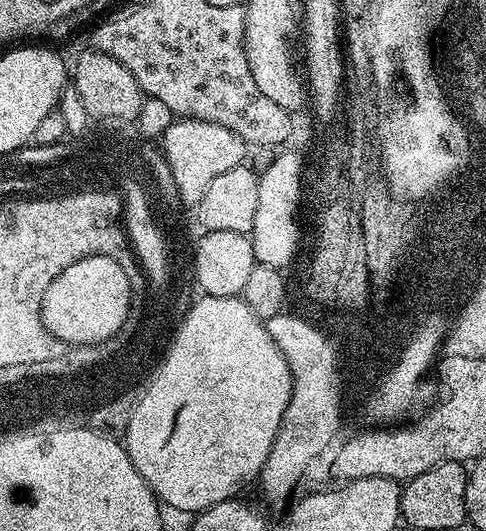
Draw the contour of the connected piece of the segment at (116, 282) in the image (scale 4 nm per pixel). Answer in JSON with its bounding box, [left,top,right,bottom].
[40,256,128,344]

